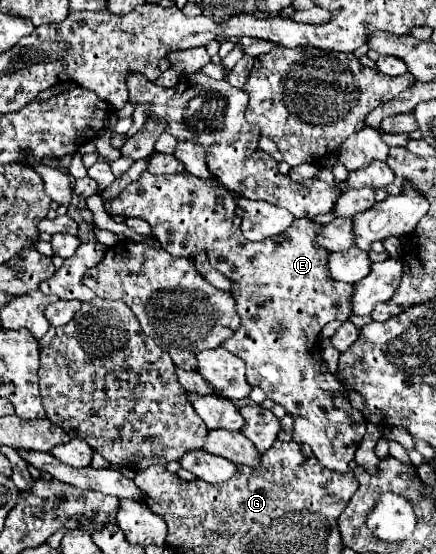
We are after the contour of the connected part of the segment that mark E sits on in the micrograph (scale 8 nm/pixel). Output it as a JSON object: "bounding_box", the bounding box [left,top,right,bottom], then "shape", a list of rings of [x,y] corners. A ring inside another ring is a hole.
{"bounding_box":[104,171,366,471],"shape":[[[144,171],[138,181],[132,181],[122,193],[114,199],[104,199],[104,209],[108,215],[140,217],[150,223],[152,233],[158,237],[160,245],[172,257],[194,259],[198,251],[208,255],[208,261],[214,269],[226,275],[232,281],[230,293],[236,299],[236,311],[240,315],[240,329],[224,341],[224,349],[240,357],[246,363],[246,379],[250,385],[258,385],[268,399],[282,405],[288,415],[294,419],[296,443],[308,443],[320,463],[332,471],[350,471],[348,463],[354,459],[358,443],[366,433],[366,423],[344,403],[336,399],[336,377],[328,371],[326,361],[320,353],[320,331],[326,323],[348,319],[348,295],[352,295],[352,285],[328,279],[328,253],[320,251],[312,239],[322,225],[312,223],[310,219],[294,219],[294,223],[280,235],[264,239],[258,243],[248,243],[232,219],[236,217],[234,197],[218,187],[206,185],[194,175],[152,175]]]}

